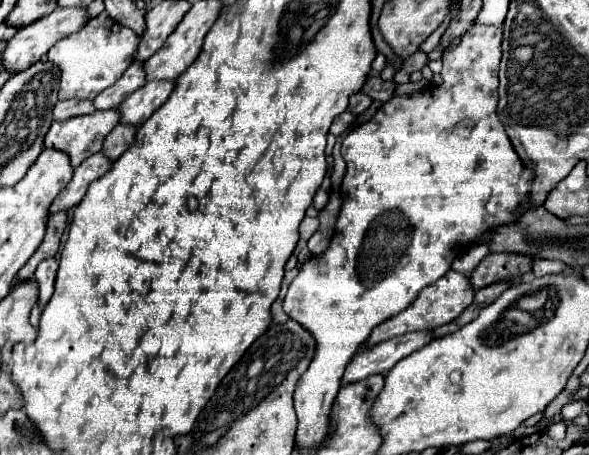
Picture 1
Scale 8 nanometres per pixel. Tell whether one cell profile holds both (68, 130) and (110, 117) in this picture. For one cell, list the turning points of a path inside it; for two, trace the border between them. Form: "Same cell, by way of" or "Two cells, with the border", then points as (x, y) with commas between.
Same cell, by way of (89, 123)

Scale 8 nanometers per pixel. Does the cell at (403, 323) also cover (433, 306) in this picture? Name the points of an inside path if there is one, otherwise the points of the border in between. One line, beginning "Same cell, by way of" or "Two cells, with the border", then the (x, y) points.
Same cell, by way of (411, 320), (428, 323)

